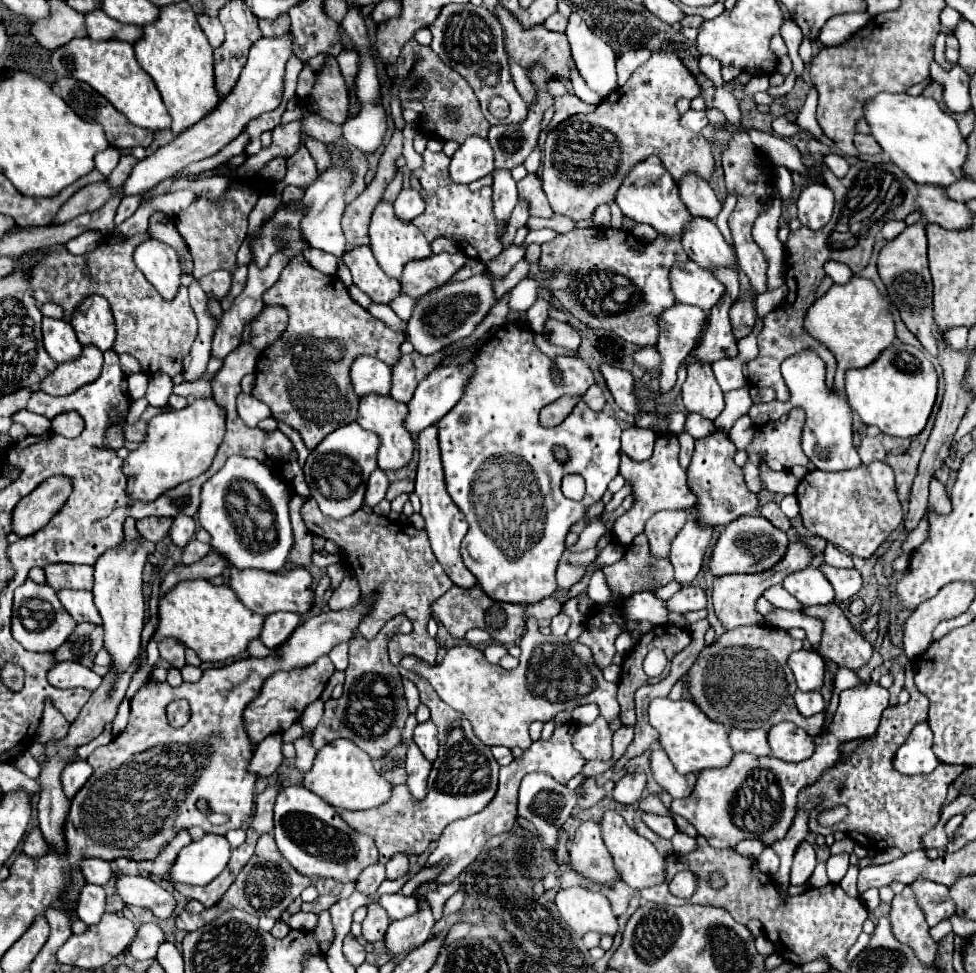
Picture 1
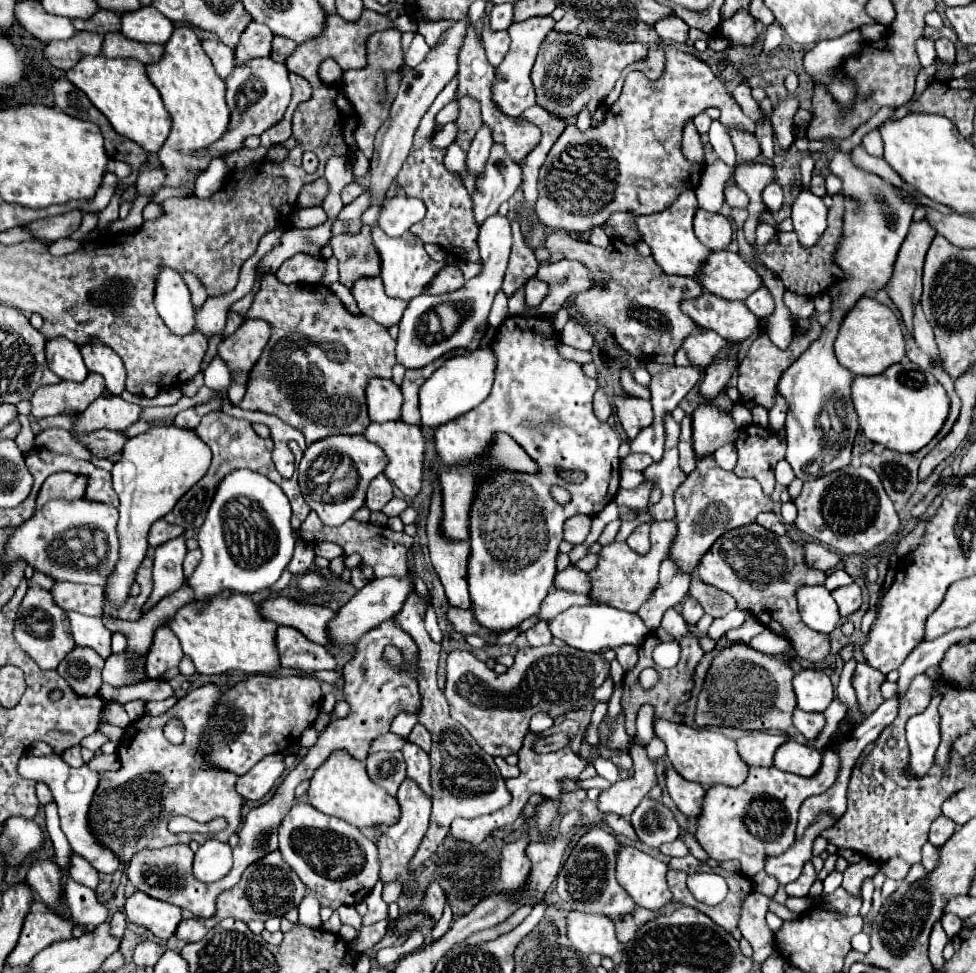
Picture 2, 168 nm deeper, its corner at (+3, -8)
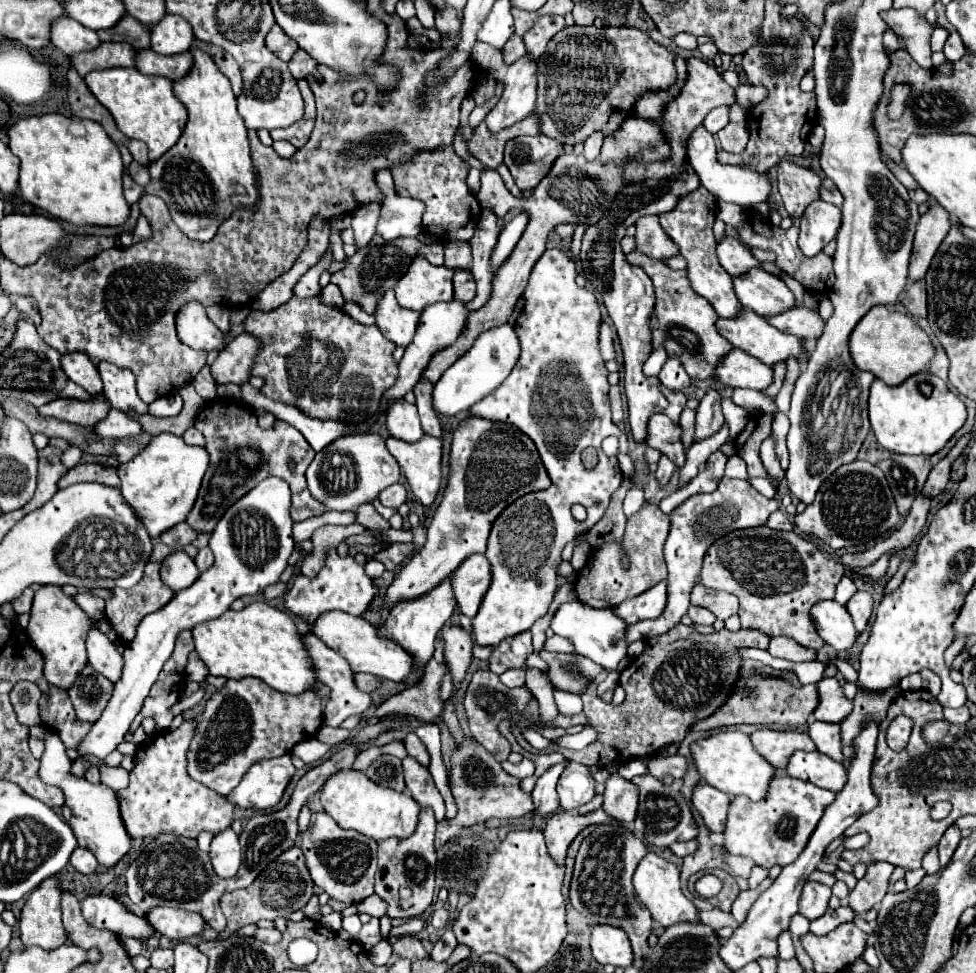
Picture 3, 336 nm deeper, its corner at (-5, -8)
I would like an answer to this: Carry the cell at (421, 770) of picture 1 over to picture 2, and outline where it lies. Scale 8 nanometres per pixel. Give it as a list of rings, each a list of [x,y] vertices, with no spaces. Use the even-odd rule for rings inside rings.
[[[405,778],[399,786],[397,792],[397,800],[399,800],[399,808],[401,808],[401,816],[399,822],[395,822],[395,826],[387,826],[383,830],[383,836],[377,842],[379,848],[379,860],[381,860],[381,882],[391,882],[391,880],[399,880],[405,888],[405,892],[413,894],[415,886],[413,886],[413,876],[407,870],[409,860],[413,858],[417,846],[421,844],[427,826],[429,826],[429,814],[431,814],[431,798],[427,798],[427,794],[423,794],[423,790],[419,790],[419,786],[415,786],[415,782],[411,782],[411,778]]]

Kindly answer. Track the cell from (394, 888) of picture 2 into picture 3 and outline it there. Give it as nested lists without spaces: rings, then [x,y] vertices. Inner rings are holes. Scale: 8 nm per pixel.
[[[377,894],[365,898],[363,902],[357,902],[355,906],[357,906],[359,914],[369,914],[369,916],[375,916],[375,918],[385,916],[385,904],[383,904],[383,900],[379,900]]]

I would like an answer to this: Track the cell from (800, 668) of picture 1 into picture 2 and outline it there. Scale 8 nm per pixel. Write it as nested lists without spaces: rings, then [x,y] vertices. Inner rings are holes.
[[[801,670],[793,676],[797,706],[805,712],[825,712],[833,702],[833,684],[821,670]]]

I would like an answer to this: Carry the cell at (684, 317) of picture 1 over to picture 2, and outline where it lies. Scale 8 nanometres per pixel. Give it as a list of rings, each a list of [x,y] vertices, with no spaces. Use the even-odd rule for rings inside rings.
[[[699,328],[699,334],[691,334],[691,338],[683,340],[683,346],[675,352],[675,366],[709,366],[713,356],[725,348],[725,338],[719,338],[713,330]]]

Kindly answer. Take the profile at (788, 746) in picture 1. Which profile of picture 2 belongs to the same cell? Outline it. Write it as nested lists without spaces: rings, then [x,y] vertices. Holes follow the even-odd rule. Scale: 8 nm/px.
[[[789,740],[783,742],[783,746],[775,752],[773,764],[783,772],[813,776],[821,766],[821,754],[815,746],[805,746],[795,740]]]

